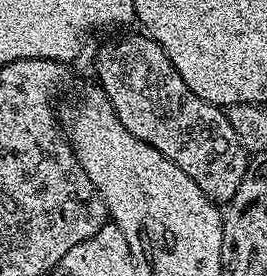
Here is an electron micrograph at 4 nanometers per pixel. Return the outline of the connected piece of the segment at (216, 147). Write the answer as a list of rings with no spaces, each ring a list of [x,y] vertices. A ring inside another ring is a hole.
[[[137,34],[106,42],[99,48],[94,62],[99,89],[110,100],[119,122],[131,135],[150,144],[168,160],[177,164],[213,202],[226,204],[232,198],[233,192],[241,186],[248,170],[250,156],[247,150],[235,135],[227,113],[212,102],[202,100],[189,88],[156,41],[145,34]]]

